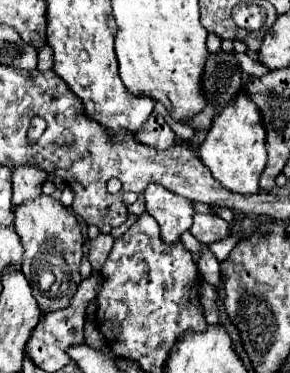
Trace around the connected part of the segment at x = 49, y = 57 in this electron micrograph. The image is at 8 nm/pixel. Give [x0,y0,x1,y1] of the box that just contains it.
[37,44,53,70]

